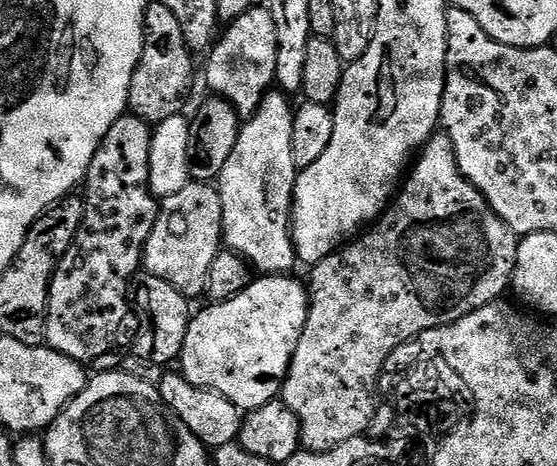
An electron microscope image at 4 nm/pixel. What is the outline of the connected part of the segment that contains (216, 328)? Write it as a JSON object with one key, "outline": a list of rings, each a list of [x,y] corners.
{"outline":[[[262,275],[251,280],[250,286],[232,299],[207,306],[199,313],[197,310],[190,318],[180,358],[182,375],[201,389],[211,389],[224,395],[243,411],[259,409],[275,400],[282,392],[283,381],[290,374],[290,360],[308,323],[310,294],[307,286],[303,282],[301,285],[294,275]]]}

